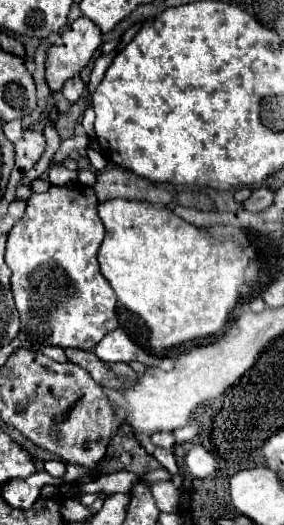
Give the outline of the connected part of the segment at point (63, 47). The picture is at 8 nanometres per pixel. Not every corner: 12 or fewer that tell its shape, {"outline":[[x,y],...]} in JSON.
{"outline":[[88,17],[46,55],[46,83],[60,91],[88,65],[102,33]]}

